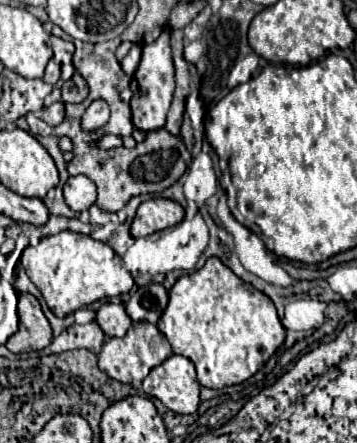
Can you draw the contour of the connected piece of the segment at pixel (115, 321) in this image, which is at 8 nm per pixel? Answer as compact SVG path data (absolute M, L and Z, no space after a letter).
M103 304L97 310L97 324L107 336L125 336L131 326L131 318L125 312L123 304Z

